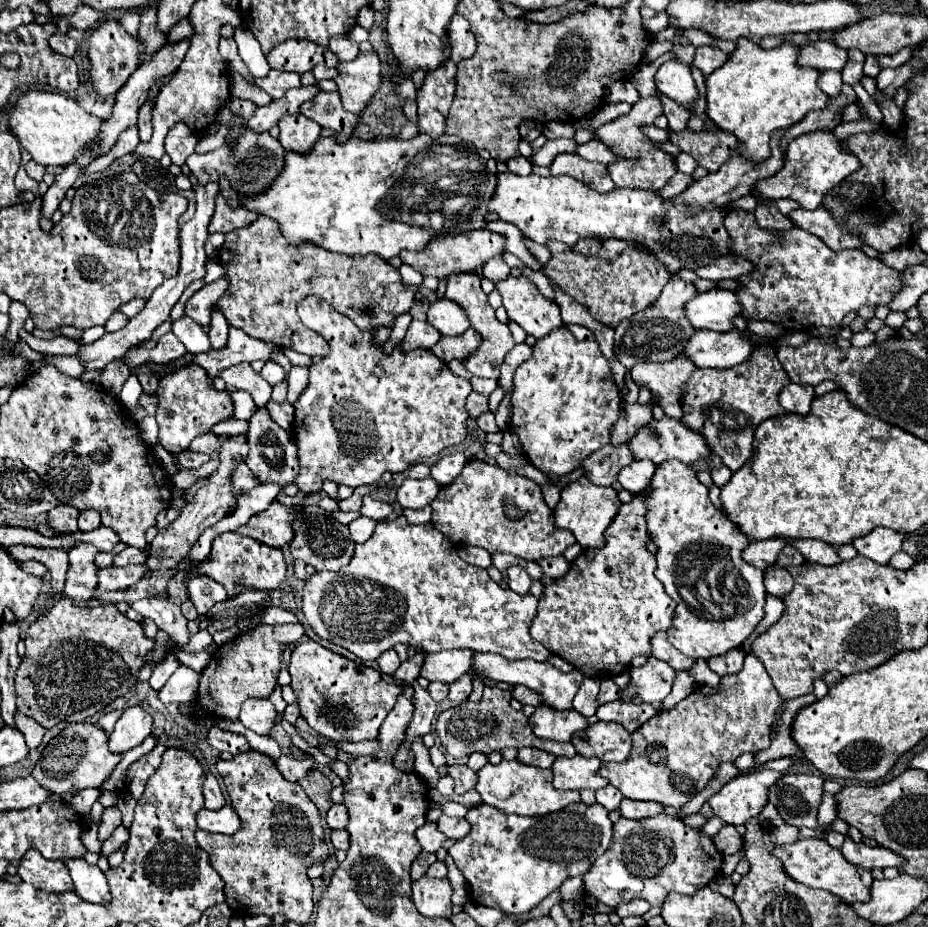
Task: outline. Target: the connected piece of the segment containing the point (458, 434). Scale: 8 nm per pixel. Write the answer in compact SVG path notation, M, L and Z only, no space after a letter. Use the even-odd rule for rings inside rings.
M308 297L304 299L300 305L298 305L298 315L302 319L302 323L316 331L318 335L322 335L328 345L330 345L330 353L314 363L310 367L310 379L308 379L308 387L300 393L298 401L294 403L294 429L292 429L292 437L294 437L294 443L298 447L298 461L300 461L300 475L296 477L296 485L300 487L300 493L318 493L322 489L322 483L328 479L328 481L334 481L336 485L348 485L348 487L358 487L358 485L370 485L370 483L376 483L380 479L380 475L384 471L390 471L390 473L400 473L400 471L406 471L408 467L412 467L414 463L420 463L422 459L426 457L434 457L438 453L442 453L444 449L448 447L454 447L454 445L460 445L464 439L466 439L466 419L468 419L468 409L466 409L466 397L470 395L472 391L472 385L468 379L464 377L458 377L454 375L448 365L444 361L440 361L434 353L430 353L428 349L414 349L412 353L404 353L400 349L400 343L396 343L396 347L392 349L392 353L384 353L382 345L376 345L374 343L374 333L364 333L362 329L356 327L356 323L350 319L350 317L344 317L340 313L336 313L336 309L332 309L332 305L328 305L326 301L318 299L318 297ZM334 383L334 391L336 391L336 401L338 401L338 391L340 391L340 401L342 401L342 391L344 391L344 419L334 419L334 409L330 407L330 387Z

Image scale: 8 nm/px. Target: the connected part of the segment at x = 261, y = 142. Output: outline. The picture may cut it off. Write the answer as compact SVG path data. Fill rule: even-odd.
M244 129L244 133L240 135L240 139L234 145L224 145L216 151L210 151L206 155L190 155L186 165L190 167L190 171L196 175L196 179L200 183L208 183L208 181L218 181L218 175L224 173L232 187L238 191L238 195L254 195L264 191L282 171L284 165L284 147L280 145L278 139L270 137L270 133L254 133L250 129Z

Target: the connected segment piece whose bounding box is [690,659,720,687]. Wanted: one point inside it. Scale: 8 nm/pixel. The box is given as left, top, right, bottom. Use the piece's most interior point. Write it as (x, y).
(702, 673)

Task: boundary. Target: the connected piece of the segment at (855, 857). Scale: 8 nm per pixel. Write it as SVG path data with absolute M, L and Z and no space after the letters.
M846 839L842 845L842 855L848 863L864 869L884 869L884 867L900 867L904 863L904 857L892 853L884 847L868 847L864 843L854 843L852 839Z

